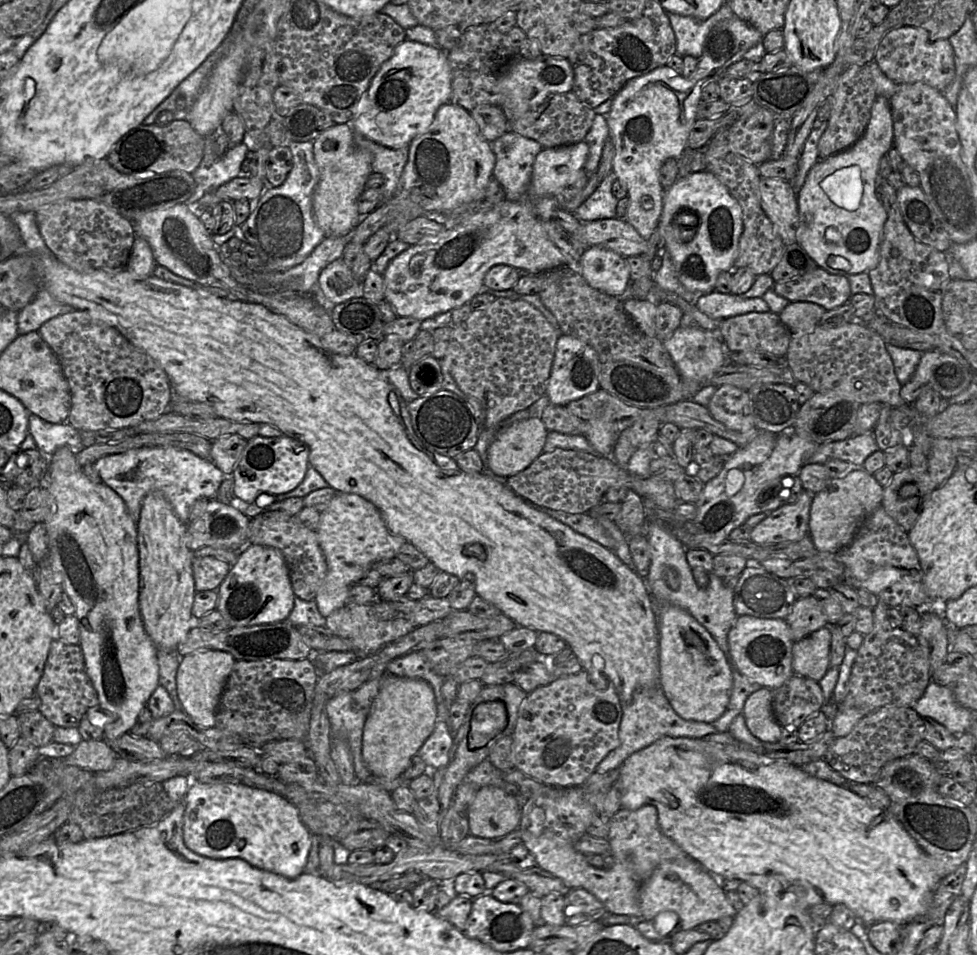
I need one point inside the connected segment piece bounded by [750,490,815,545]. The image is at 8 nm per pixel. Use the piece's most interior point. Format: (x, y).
(790, 522)

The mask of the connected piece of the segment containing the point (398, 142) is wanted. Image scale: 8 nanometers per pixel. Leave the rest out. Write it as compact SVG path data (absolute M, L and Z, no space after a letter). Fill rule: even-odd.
M406 38L373 77L360 101L360 111L351 122L355 133L381 144L400 149L424 134L438 109L452 101L452 70L448 53Z

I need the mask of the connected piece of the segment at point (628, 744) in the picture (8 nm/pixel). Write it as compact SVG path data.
M659 681L637 688L629 702L622 702L621 709L622 717L618 730L619 746L609 752L598 764L595 770L597 773L618 769L630 755L662 737L702 738L717 732L711 723L681 718L664 696Z

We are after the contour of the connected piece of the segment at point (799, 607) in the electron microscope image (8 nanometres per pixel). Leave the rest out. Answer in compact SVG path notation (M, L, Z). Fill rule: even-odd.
M813 595L798 597L785 621L794 642L828 624L819 601Z

